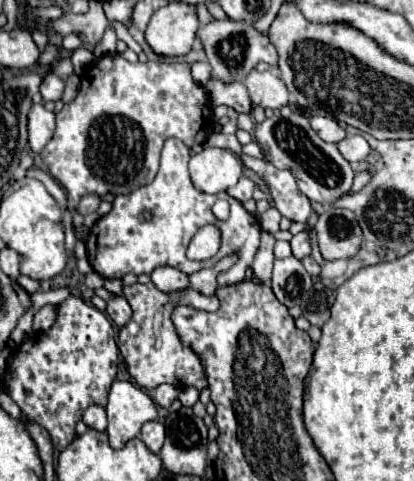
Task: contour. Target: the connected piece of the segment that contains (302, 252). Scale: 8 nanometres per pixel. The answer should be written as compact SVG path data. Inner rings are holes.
M306 230L300 232L300 234L296 234L296 236L292 236L290 244L292 244L292 256L294 258L302 260L304 256L310 256L310 238L308 238Z

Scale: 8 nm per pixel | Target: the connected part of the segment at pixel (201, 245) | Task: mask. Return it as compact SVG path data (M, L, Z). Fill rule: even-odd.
M216 226L200 228L188 246L188 258L204 260L206 256L212 256L212 236L220 236L220 230Z

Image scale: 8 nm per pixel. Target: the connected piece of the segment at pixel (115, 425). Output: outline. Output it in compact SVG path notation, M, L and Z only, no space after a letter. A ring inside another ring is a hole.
M114 380L108 392L108 438L112 448L122 448L128 440L140 434L140 428L148 420L156 420L158 410L152 398L132 382Z

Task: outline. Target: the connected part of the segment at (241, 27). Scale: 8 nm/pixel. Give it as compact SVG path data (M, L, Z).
M214 20L212 24L200 26L198 38L204 44L204 50L208 54L208 62L212 66L212 76L224 82L242 82L248 72L258 62L268 62L272 68L278 68L278 52L270 44L266 34L258 34L254 30L254 24L250 22L236 22L236 20Z

